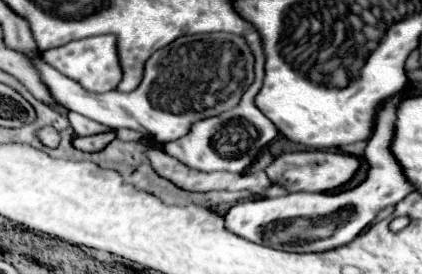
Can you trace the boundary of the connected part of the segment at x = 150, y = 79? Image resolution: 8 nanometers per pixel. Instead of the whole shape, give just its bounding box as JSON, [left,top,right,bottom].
[27,32,255,144]

